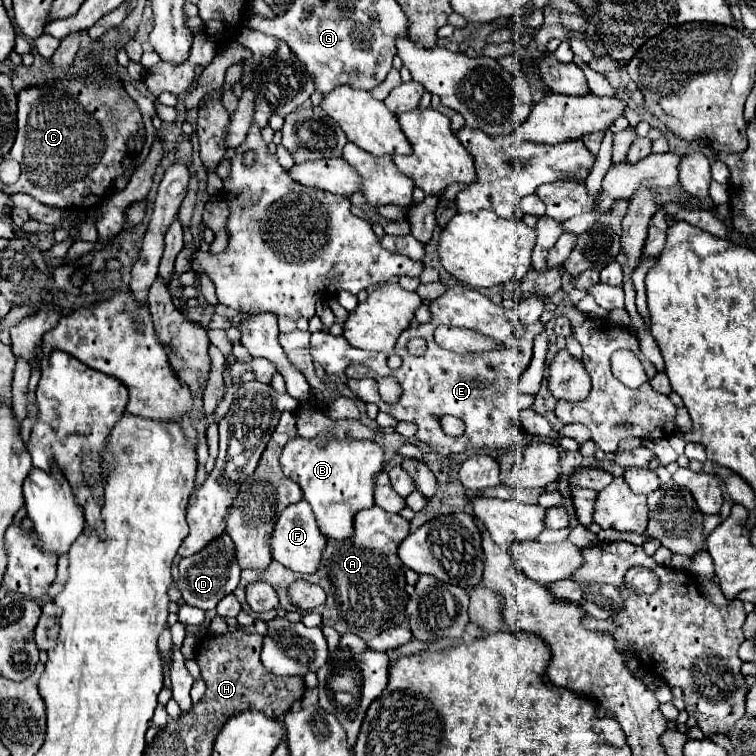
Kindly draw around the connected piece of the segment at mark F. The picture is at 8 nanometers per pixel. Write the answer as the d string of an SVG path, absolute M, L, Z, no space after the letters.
M306 500L290 504L282 512L282 516L278 518L278 524L274 528L274 534L272 534L272 558L276 562L280 562L282 566L294 570L294 572L308 576L308 574L314 574L318 570L324 548L326 548L326 538L318 530L318 524L316 524L316 518L312 514L310 504Z

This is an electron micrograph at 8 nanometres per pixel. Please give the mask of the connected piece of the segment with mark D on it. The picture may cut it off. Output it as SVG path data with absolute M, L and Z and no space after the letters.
M222 534L220 538L212 540L204 550L200 550L194 556L180 560L180 580L178 590L182 592L182 598L188 606L200 608L204 612L216 608L216 604L226 596L232 594L234 588L240 582L240 568L234 558L234 544L228 534Z

